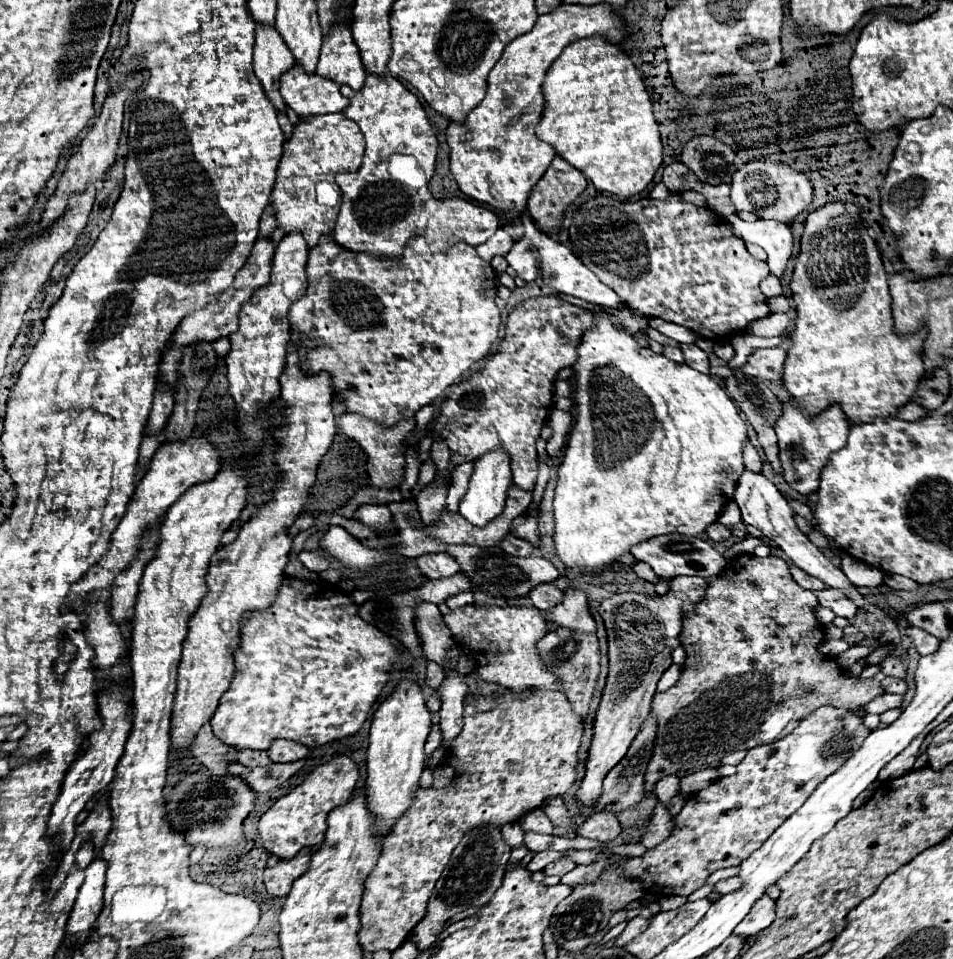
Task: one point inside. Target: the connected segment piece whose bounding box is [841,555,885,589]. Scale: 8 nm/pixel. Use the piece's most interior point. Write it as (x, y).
(862, 575)

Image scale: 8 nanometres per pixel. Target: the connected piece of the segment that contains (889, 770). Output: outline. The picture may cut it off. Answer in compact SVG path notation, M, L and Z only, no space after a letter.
M923 731L907 749L903 749L897 757L893 757L893 759L879 771L879 779L881 779L881 781L889 781L889 779L899 777L899 775L903 775L903 773L907 773L907 771L913 769L913 763L915 763L915 759L917 759L919 745L923 743L925 733L927 733L927 731Z

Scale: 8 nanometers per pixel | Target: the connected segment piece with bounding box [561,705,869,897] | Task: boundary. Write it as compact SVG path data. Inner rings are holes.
M823 705L809 717L803 717L797 729L783 739L749 749L745 759L737 765L735 775L721 777L707 789L697 791L693 799L687 799L683 809L673 817L671 835L663 843L647 849L639 857L599 853L597 861L577 865L561 877L561 883L571 889L577 885L589 885L597 881L599 873L609 865L621 865L625 877L645 883L647 891L655 891L651 895L687 897L703 885L709 873L721 867L739 865L759 849L763 841L805 803L813 789L831 775L847 759L847 753L857 749L867 735L869 729L861 723L861 715Z

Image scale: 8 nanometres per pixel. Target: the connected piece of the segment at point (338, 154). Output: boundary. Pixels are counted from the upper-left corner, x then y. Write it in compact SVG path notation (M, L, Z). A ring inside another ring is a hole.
M343 113L313 115L301 119L293 127L293 135L289 139L289 155L281 159L275 187L271 191L271 207L275 209L277 227L285 233L299 231L309 247L317 245L319 235L331 235L339 207L319 205L315 201L315 185L323 181L329 173L355 171L357 165L361 165L363 149L365 141L359 127Z

